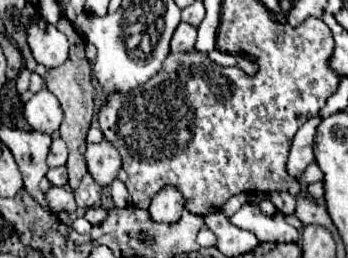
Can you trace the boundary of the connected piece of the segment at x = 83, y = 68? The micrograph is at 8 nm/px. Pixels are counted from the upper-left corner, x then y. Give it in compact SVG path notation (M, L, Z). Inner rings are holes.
M64 16L58 26L56 26L60 32L64 32L68 36L68 42L70 42L70 56L68 60L58 66L58 68L52 68L48 70L46 74L46 88L60 100L60 106L64 110L64 120L60 124L60 136L62 140L68 144L68 176L70 176L70 182L68 186L72 190L78 188L82 176L88 172L86 168L86 160L84 160L84 150L86 150L86 132L90 128L90 122L92 122L92 114L94 114L94 84L92 84L92 64L88 62L88 58L84 56L84 40L82 36L78 36L70 24L70 20Z

